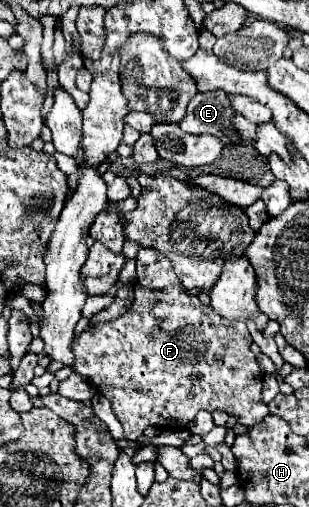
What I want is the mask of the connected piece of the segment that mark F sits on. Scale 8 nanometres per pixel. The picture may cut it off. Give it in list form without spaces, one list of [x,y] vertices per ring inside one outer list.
[[[140,248],[138,258],[136,258],[134,302],[128,308],[128,312],[124,316],[120,316],[118,320],[114,320],[114,322],[100,322],[94,328],[88,328],[80,338],[74,340],[72,348],[74,348],[74,356],[76,356],[74,370],[78,374],[90,378],[94,388],[110,400],[112,412],[116,414],[116,418],[120,420],[120,424],[124,428],[124,438],[126,440],[138,440],[148,426],[158,426],[162,430],[182,428],[182,426],[190,424],[200,410],[208,410],[208,412],[224,410],[228,414],[236,414],[240,418],[238,424],[244,424],[244,426],[258,424],[264,416],[268,416],[268,406],[262,404],[262,394],[260,394],[260,390],[262,390],[262,372],[260,372],[260,368],[256,364],[256,356],[250,352],[250,344],[252,344],[252,336],[250,336],[250,332],[248,332],[248,328],[246,328],[246,324],[242,320],[224,320],[218,312],[212,310],[211,306],[202,305],[202,302],[198,300],[198,296],[188,294],[188,290],[180,286],[180,282],[178,282],[174,270],[172,270],[172,264],[170,264],[168,258],[164,258],[160,252],[156,252],[152,248]]]

